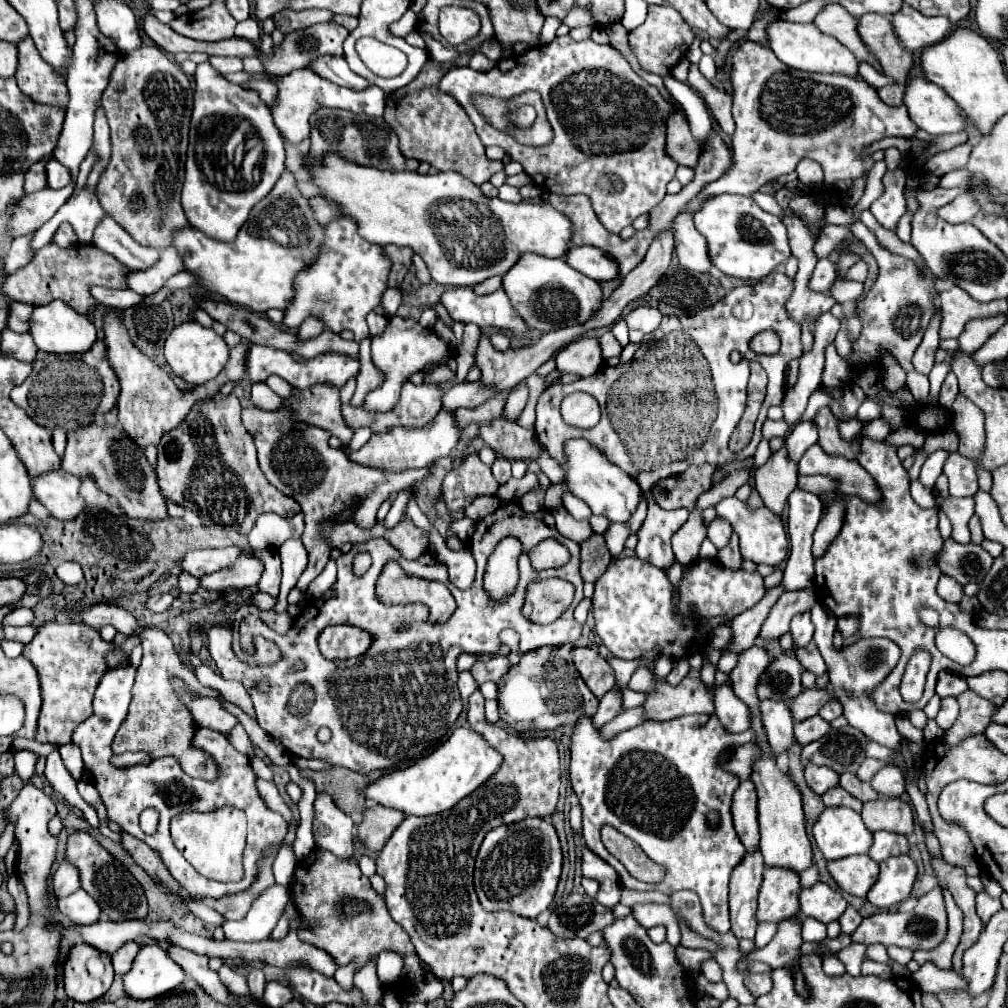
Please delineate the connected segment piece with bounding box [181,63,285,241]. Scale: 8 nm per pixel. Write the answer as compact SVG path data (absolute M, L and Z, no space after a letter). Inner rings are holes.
M201 63L197 67L197 73L195 73L195 101L193 101L193 117L191 117L191 137L189 137L189 151L187 151L187 165L185 165L185 185L183 185L183 195L181 195L181 205L183 205L183 211L187 215L187 221L193 229L205 233L207 237L211 239L217 239L217 241L233 241L241 229L241 225L247 221L249 217L249 211L255 207L255 203L259 203L271 189L273 185L277 183L277 179L281 177L283 169L285 169L285 149L283 149L283 139L279 137L279 131L275 129L273 125L273 117L271 117L271 111L269 107L257 97L255 91L247 91L243 89L241 85L235 85L235 83L229 83L225 81L209 63ZM247 121L255 133L259 135L261 139L261 145L263 145L263 155L259 157L259 163L253 165L253 169L247 169L241 167L241 173L235 173L237 169L233 167L233 161L231 161L231 167L229 167L229 159L225 155L225 145L227 145L227 139L231 137L231 133L243 123ZM251 171L251 179L243 179L245 173Z

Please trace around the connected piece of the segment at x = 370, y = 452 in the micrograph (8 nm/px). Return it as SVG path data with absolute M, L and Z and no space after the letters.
M441 409L437 417L425 425L423 429L413 427L393 427L385 435L373 435L359 451L349 453L349 459L367 465L367 467L379 467L389 471L403 471L403 469L419 469L435 463L441 457L447 457L449 451L457 445L461 437L461 429L455 423L455 411Z

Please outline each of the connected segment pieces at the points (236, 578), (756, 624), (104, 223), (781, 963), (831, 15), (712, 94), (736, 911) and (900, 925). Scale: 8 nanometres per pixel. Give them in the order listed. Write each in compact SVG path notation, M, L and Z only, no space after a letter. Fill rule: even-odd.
M242 552L233 565L201 579L201 585L211 591L223 591L225 587L251 587L257 585L263 572L263 563L251 553Z
M781 585L767 589L765 597L747 613L737 615L731 621L731 629L733 629L733 645L729 645L731 651L741 653L745 647L753 647L755 639L761 631L761 625L765 621L765 617L769 615L769 609L777 603L777 599L781 597L781 593L785 593L785 589L781 589Z
M105 217L99 221L93 235L93 245L111 253L121 263L125 263L129 269L135 269L135 271L145 271L159 261L157 249L141 247L139 243L135 243L127 235L127 231L121 229L111 217Z
M791 917L785 921L779 921L779 929L773 937L773 941L769 945L765 945L763 949L757 949L753 953L749 953L749 957L741 957L737 961L737 969L747 973L749 965L755 961L767 963L773 969L791 969L793 971L793 979L795 979L795 987L797 987L797 995L807 997L809 995L809 987L805 985L805 977L799 971L799 957L801 957L801 917Z
M827 5L813 21L813 25L825 33L835 37L839 43L843 43L855 57L857 61L865 61L871 67L875 67L881 73L881 65L877 65L877 59L873 59L873 55L869 53L869 49L865 49L859 33L857 33L857 19L851 17L847 13L847 9L843 9L841 5Z
M690 64L687 82L692 89L695 88L696 92L701 95L701 99L707 103L707 107L711 109L711 113L719 121L721 129L727 135L733 135L735 133L735 121L731 117L733 97L727 95L725 91L713 87L712 83L701 74L697 64Z
M759 851L747 853L745 859L733 869L729 909L731 909L731 931L737 939L753 939L757 927L757 893L763 881L763 857Z
M931 889L929 893L921 895L917 899L915 909L905 911L905 913L877 913L867 919L857 927L857 931L851 935L855 943L881 943L881 945L897 945L897 947L907 947L907 949L935 949L947 933L947 913L945 913L945 903L941 889Z

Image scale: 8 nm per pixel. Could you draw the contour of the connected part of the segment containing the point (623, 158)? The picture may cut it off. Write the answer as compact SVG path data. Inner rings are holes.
M555 37L549 45L533 47L527 53L511 55L501 59L491 71L479 73L471 67L459 67L451 69L443 75L439 81L441 93L449 93L461 107L467 111L471 121L477 127L477 135L481 137L483 145L499 145L507 151L507 155L521 163L525 167L525 173L541 187L551 193L563 193L563 195L575 195L583 193L591 199L591 205L603 223L603 227L611 233L619 233L623 227L631 225L639 215L647 215L655 205L659 205L665 197L665 185L675 177L677 163L665 153L665 121L671 113L679 111L679 103L667 101L657 87L643 81L627 63L627 59L613 49L611 45L599 45L593 39L585 41L573 41L571 37ZM523 91L537 91L547 107L547 115L551 121L551 127L555 131L555 139L551 145L545 147L529 147L517 143L511 135L491 127L475 109L471 95L473 93L485 93L501 99L509 99L513 95L519 95ZM607 175L617 175L623 181L623 191L613 191L613 197L605 197L597 183L603 183L605 189L611 189L611 181Z

